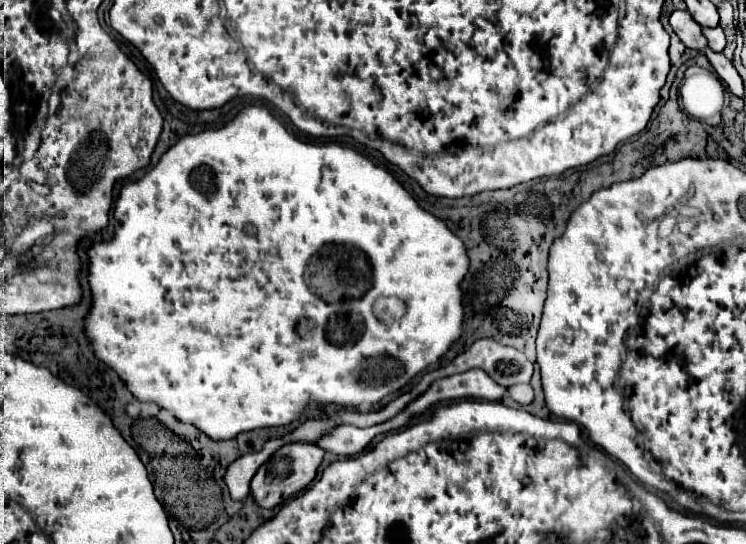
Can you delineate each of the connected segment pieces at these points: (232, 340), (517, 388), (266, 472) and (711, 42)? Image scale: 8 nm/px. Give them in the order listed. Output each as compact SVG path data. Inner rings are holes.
M266 105L244 107L234 121L226 123L222 129L182 137L142 179L122 187L114 203L114 217L118 221L114 237L94 243L88 251L88 281L94 301L88 311L88 321L84 321L84 329L88 329L92 349L96 349L100 361L120 375L136 399L158 403L180 421L196 425L212 439L232 439L242 431L288 425L302 415L310 401L370 411L370 405L380 403L386 395L410 383L424 367L436 363L452 341L460 337L464 315L460 281L468 271L468 257L462 241L450 233L440 219L420 209L412 195L402 189L386 169L374 165L368 157L350 147L336 143L320 145L320 137L302 131L301 139L296 139ZM378 297L394 297L404 303L404 315L392 317L388 323L382 321L374 313Z
M514 385L514 387L508 389L508 393L520 405L530 405L534 401L534 391L532 391L530 385Z
M288 443L280 447L252 477L250 489L252 489L254 501L264 509L274 509L276 505L280 505L280 501L286 501L288 497L296 495L316 477L316 469L320 467L322 457L324 457L324 451L314 443Z
M704 27L702 33L704 33L704 37L708 39L708 47L710 47L712 51L720 53L720 51L726 47L726 37L724 37L722 27L712 27L712 29L710 29L710 27Z

